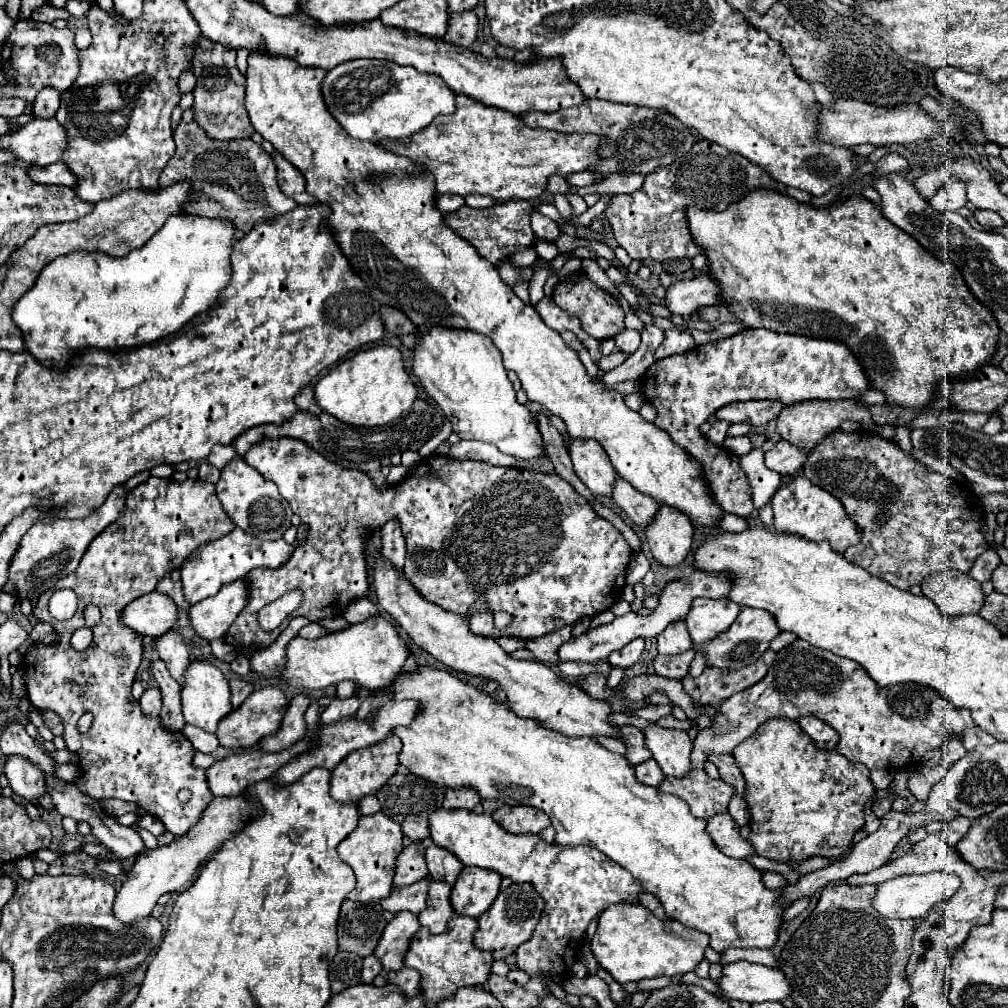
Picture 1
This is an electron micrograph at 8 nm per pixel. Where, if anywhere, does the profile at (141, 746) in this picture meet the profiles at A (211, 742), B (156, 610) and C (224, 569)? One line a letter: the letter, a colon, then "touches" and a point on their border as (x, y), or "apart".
A: touches (189, 740)
B: touches (124, 609)
C: touches (204, 543)

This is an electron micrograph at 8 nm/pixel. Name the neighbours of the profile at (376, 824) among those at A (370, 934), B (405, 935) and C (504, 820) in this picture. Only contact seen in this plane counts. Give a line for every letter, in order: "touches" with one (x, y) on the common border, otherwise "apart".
A: touches (362, 902)
B: apart
C: apart

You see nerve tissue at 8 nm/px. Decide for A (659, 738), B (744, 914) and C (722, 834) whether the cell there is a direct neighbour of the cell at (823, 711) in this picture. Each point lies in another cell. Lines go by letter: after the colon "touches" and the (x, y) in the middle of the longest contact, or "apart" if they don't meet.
A: touches (691, 765)
B: touches (684, 802)
C: touches (717, 814)

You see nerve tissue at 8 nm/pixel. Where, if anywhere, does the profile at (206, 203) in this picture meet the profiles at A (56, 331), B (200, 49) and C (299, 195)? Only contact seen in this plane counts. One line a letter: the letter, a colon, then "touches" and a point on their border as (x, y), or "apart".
A: touches (212, 216)
B: touches (217, 138)
C: touches (279, 184)

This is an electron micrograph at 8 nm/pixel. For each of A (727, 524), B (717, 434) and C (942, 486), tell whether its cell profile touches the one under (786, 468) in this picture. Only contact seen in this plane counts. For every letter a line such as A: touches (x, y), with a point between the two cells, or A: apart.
A: apart
B: apart
C: touches (805, 460)

